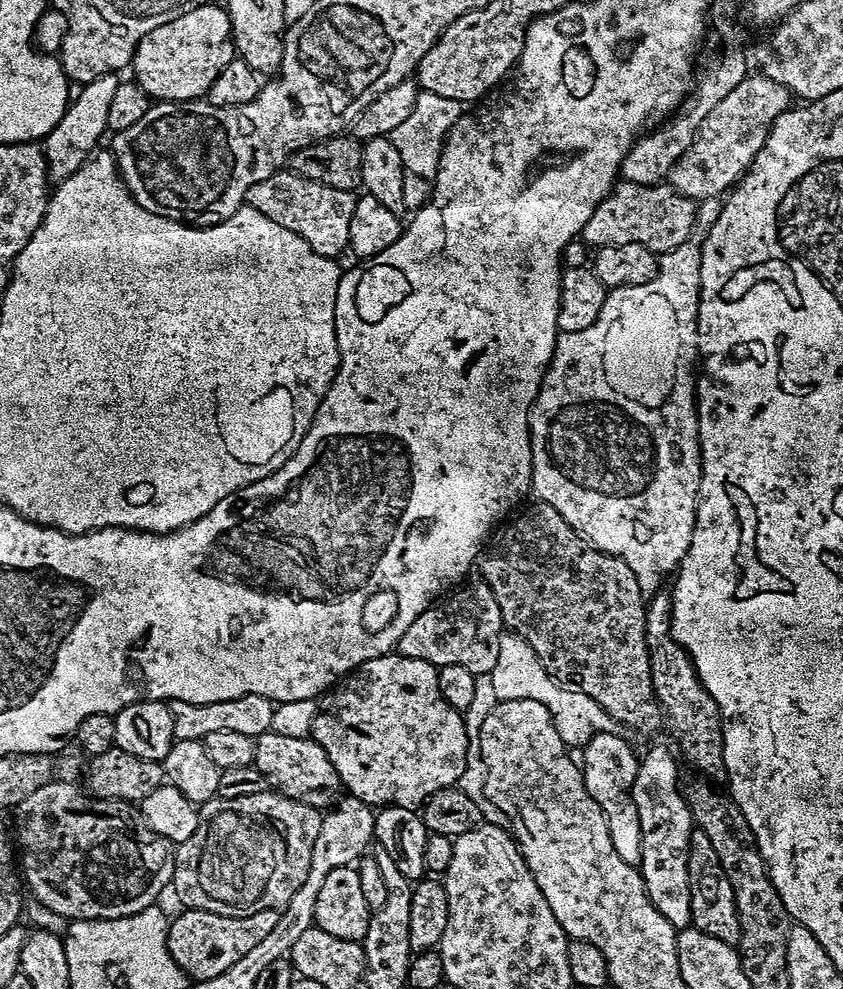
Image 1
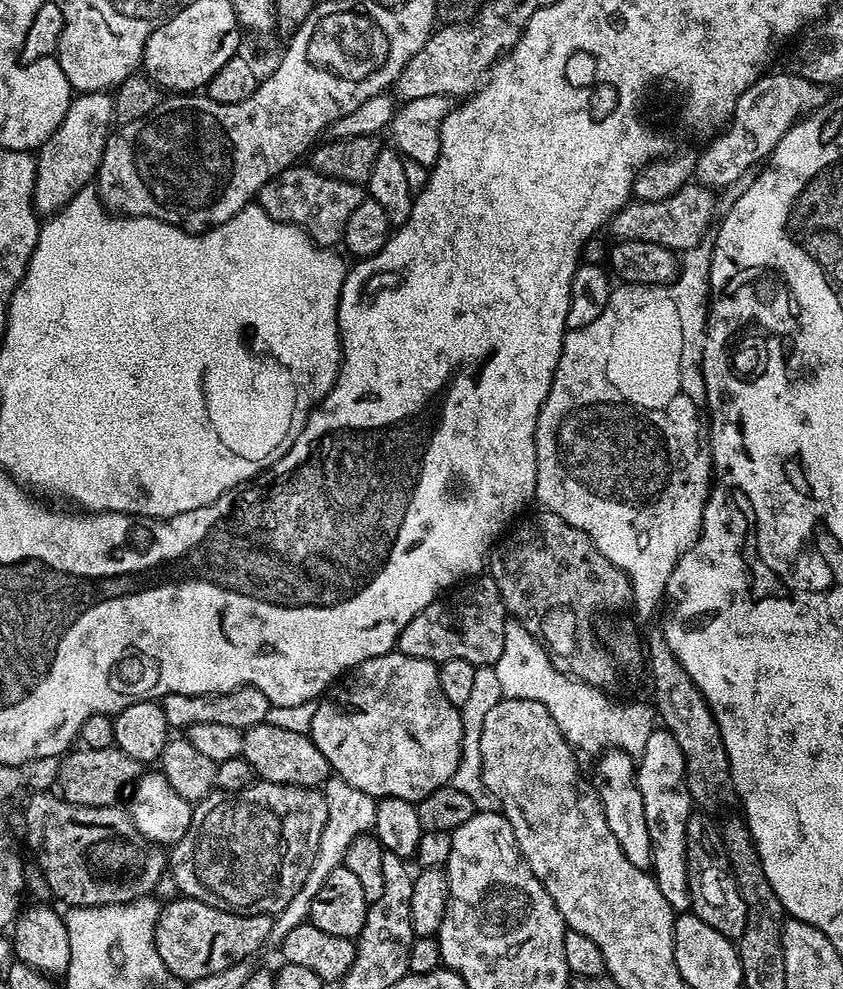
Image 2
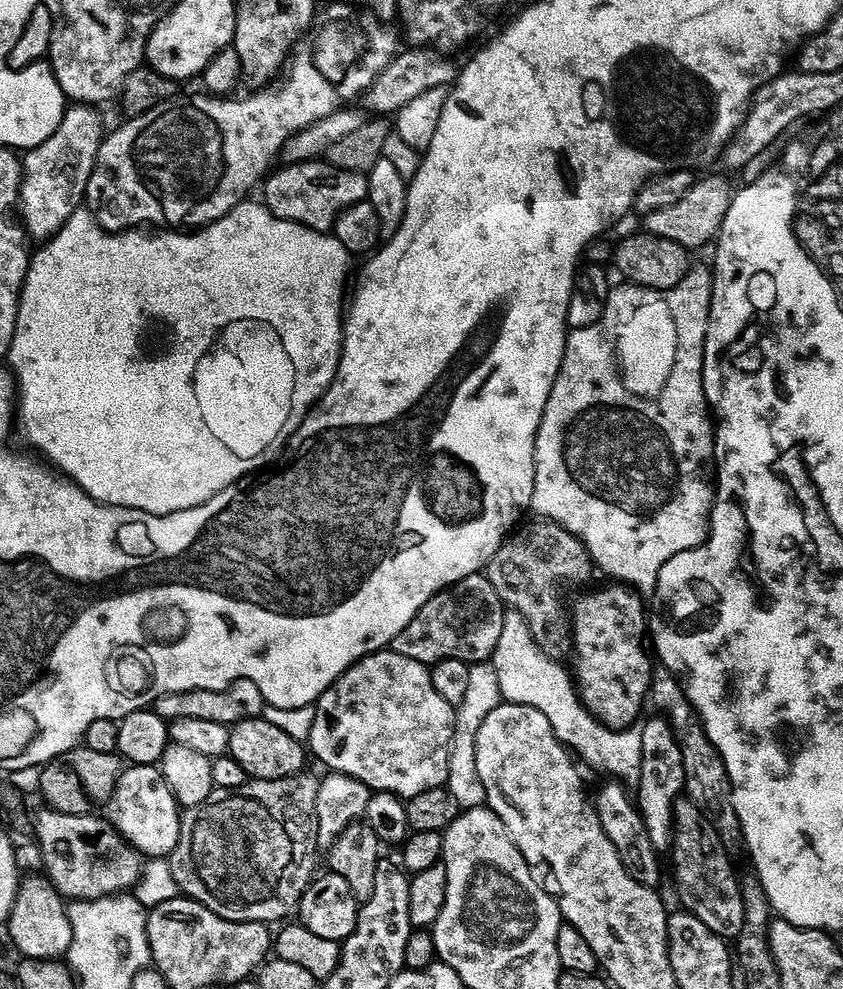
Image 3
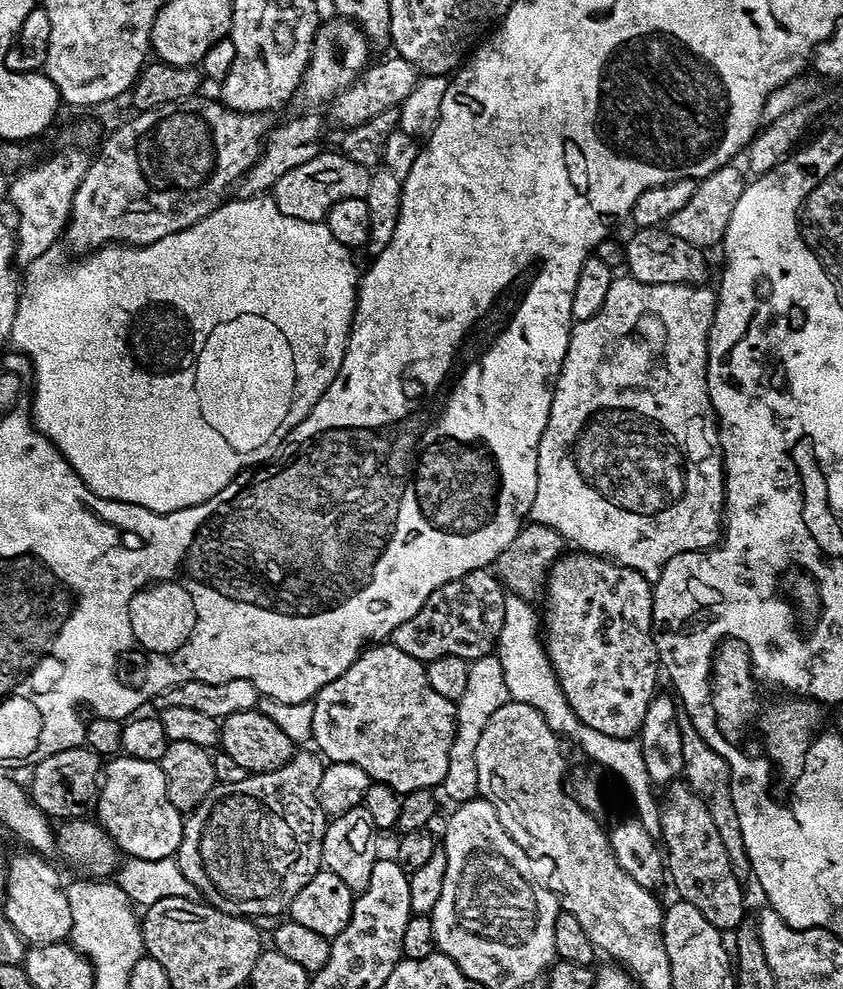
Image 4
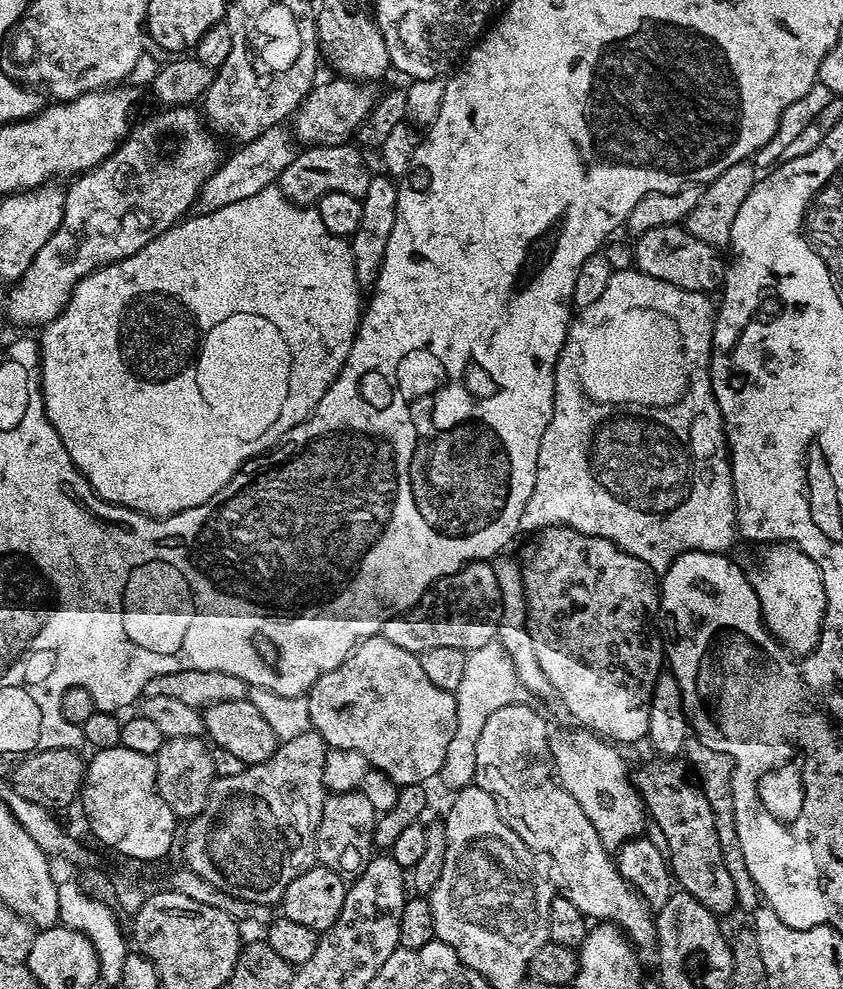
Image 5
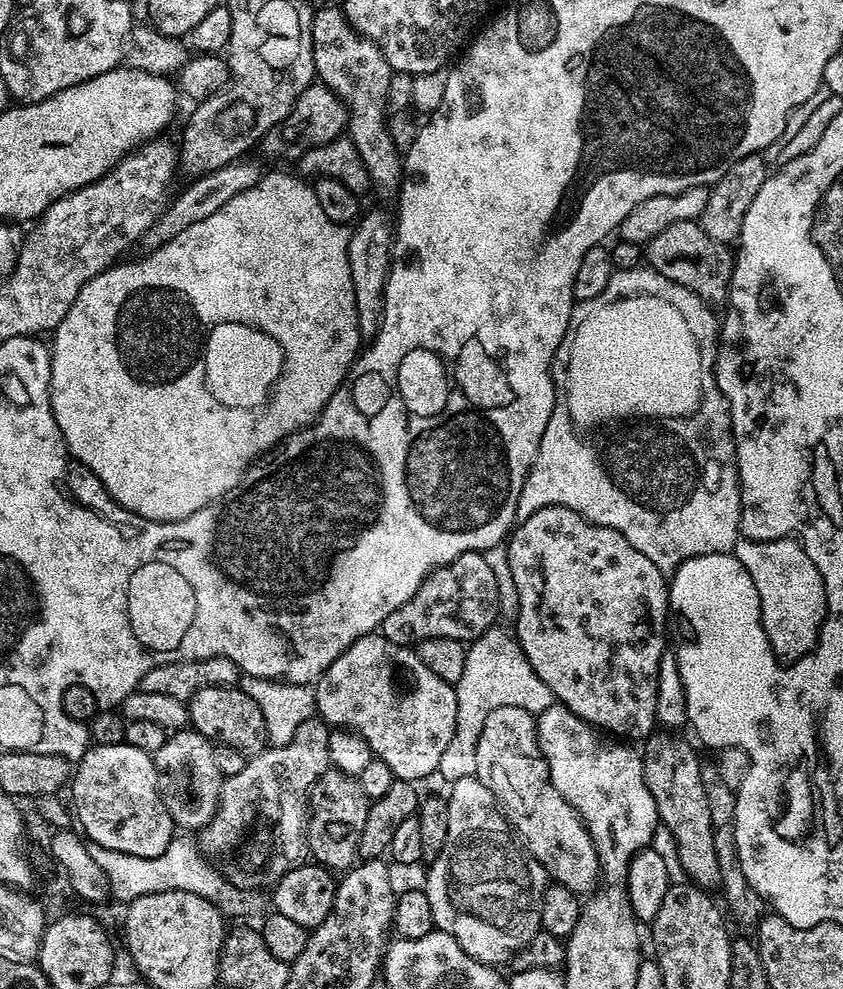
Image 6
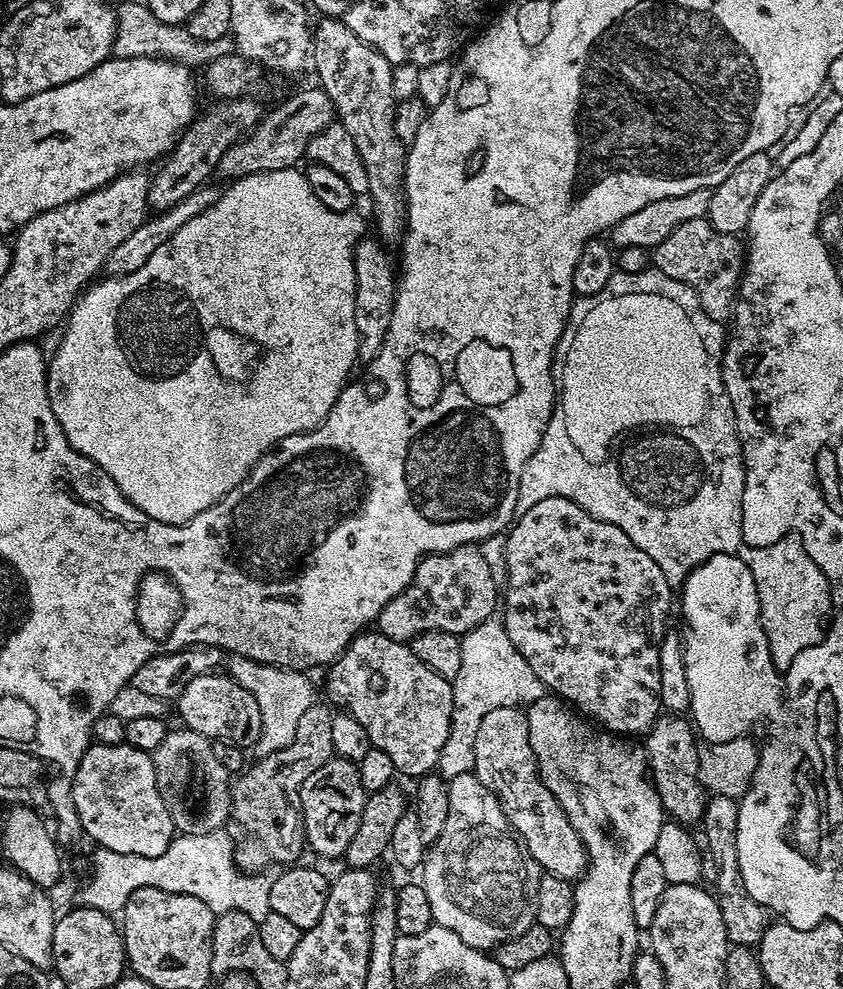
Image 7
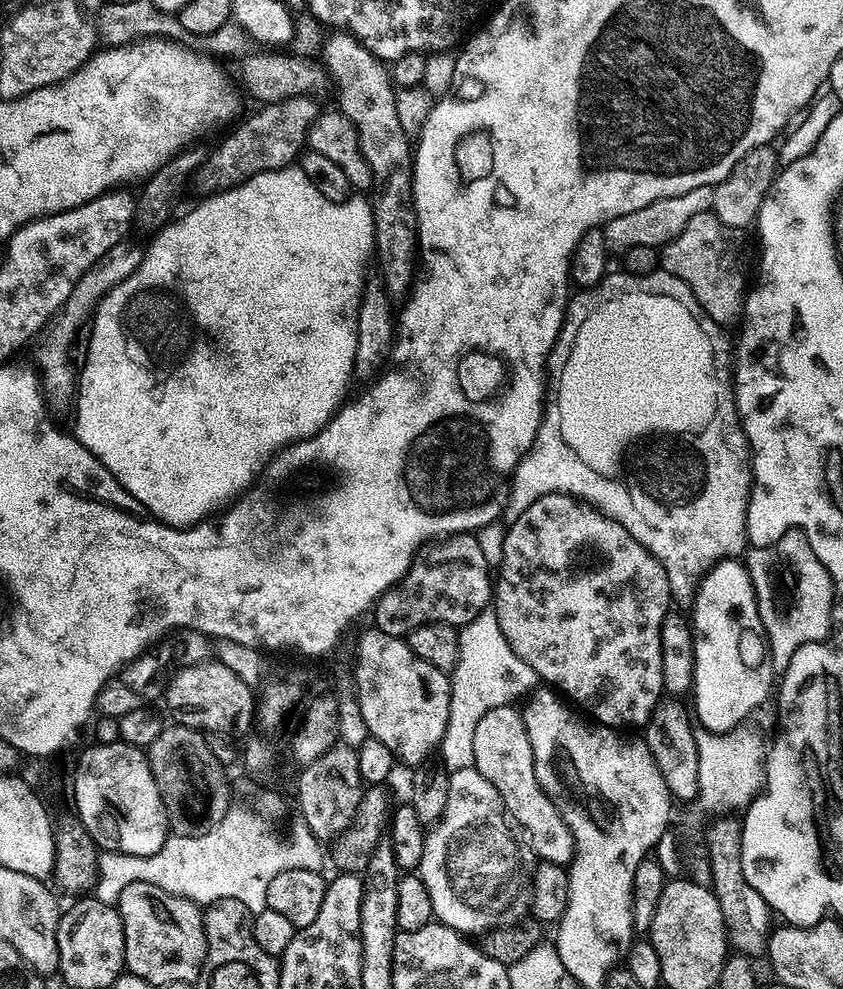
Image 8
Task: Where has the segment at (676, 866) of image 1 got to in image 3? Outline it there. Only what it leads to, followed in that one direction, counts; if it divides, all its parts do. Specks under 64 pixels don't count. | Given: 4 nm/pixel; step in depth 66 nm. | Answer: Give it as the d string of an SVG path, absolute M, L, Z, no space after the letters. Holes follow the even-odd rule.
M655 715L639 725L642 766L640 784L634 788L634 798L644 819L646 834L650 834L650 842L658 850L668 850L672 847L672 806L684 792L684 763L672 728L663 715Z

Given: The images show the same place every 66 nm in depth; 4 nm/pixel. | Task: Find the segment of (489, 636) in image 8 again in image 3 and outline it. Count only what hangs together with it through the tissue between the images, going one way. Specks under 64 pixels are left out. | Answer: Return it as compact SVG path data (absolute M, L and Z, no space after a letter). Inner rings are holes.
M491 662L469 664L470 670L468 689L462 702L455 705L456 725L452 735L452 744L448 748L448 783L446 785L449 794L458 801L461 809L479 808L485 803L484 787L478 778L478 770L474 767L474 746L478 738L478 726L482 726L482 718L494 710L502 702L500 687L498 686L498 674L494 674L494 666Z

